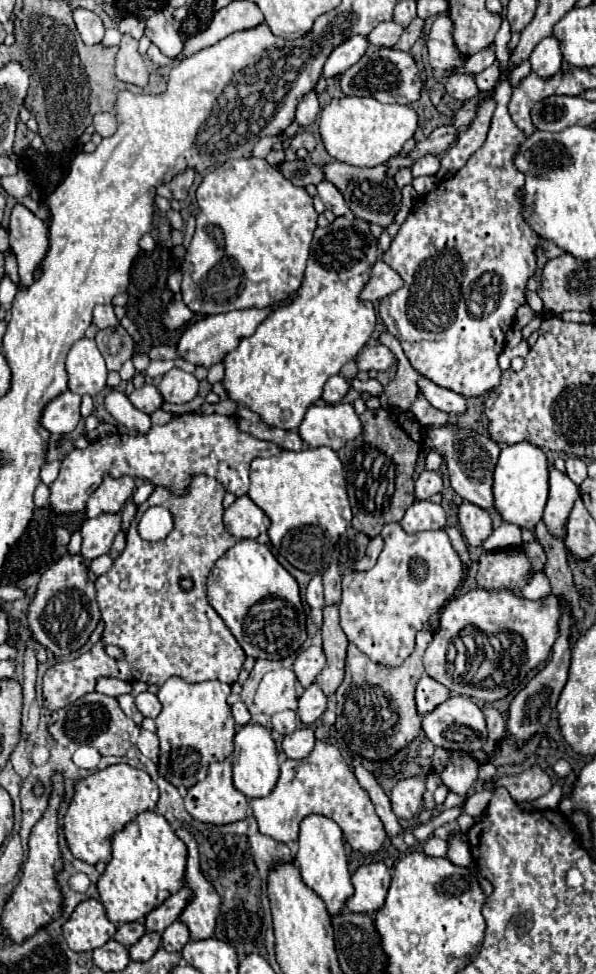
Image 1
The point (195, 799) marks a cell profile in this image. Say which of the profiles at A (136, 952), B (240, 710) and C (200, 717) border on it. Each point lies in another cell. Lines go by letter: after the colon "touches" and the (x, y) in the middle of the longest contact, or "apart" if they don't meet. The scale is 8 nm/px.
A: apart
B: apart
C: touches (206, 773)

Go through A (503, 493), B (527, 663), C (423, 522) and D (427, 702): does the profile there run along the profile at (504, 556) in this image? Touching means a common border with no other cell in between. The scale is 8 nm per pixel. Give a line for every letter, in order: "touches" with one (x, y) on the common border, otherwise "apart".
A: apart
B: touches (500, 588)
C: apart
D: apart

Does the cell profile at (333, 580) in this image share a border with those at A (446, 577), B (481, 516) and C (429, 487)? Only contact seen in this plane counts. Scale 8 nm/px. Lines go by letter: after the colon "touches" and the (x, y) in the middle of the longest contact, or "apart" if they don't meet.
A: touches (341, 588)
B: apart
C: apart

